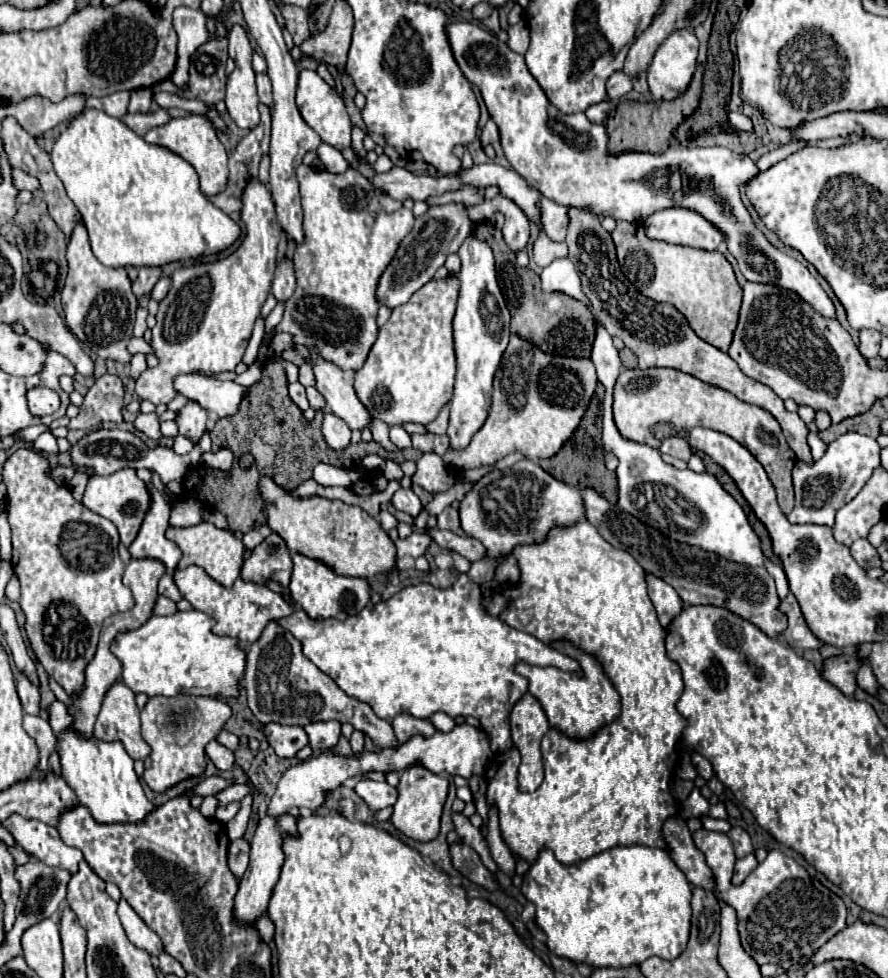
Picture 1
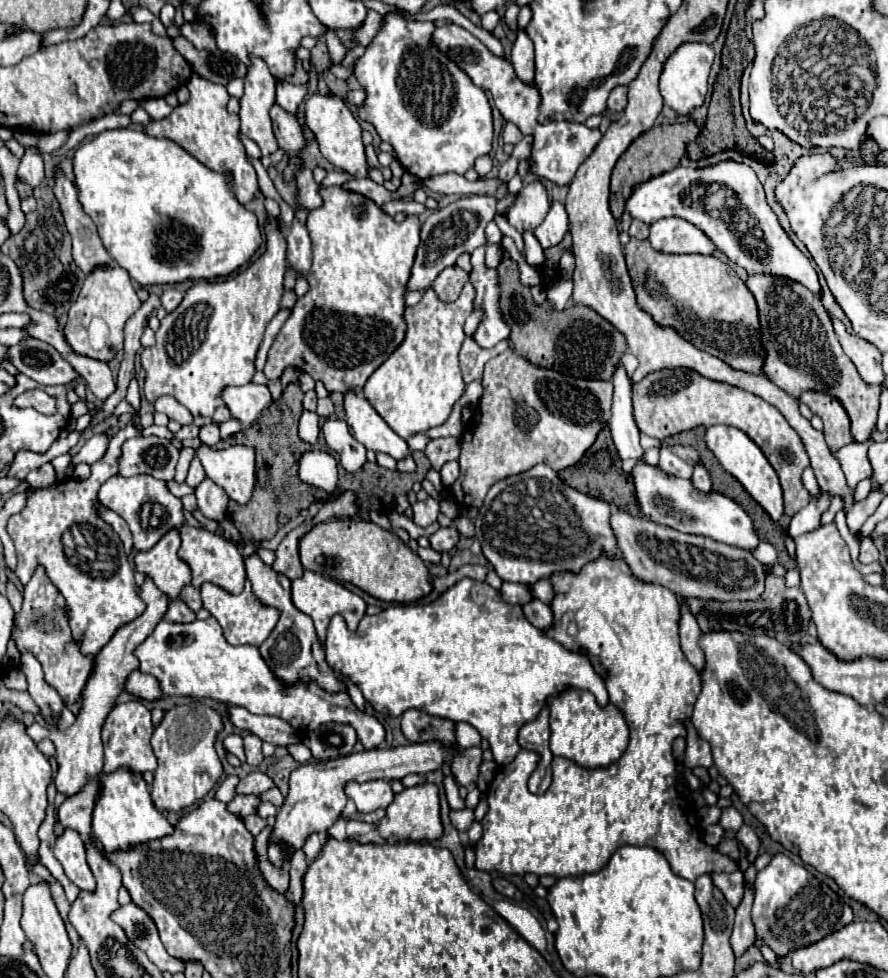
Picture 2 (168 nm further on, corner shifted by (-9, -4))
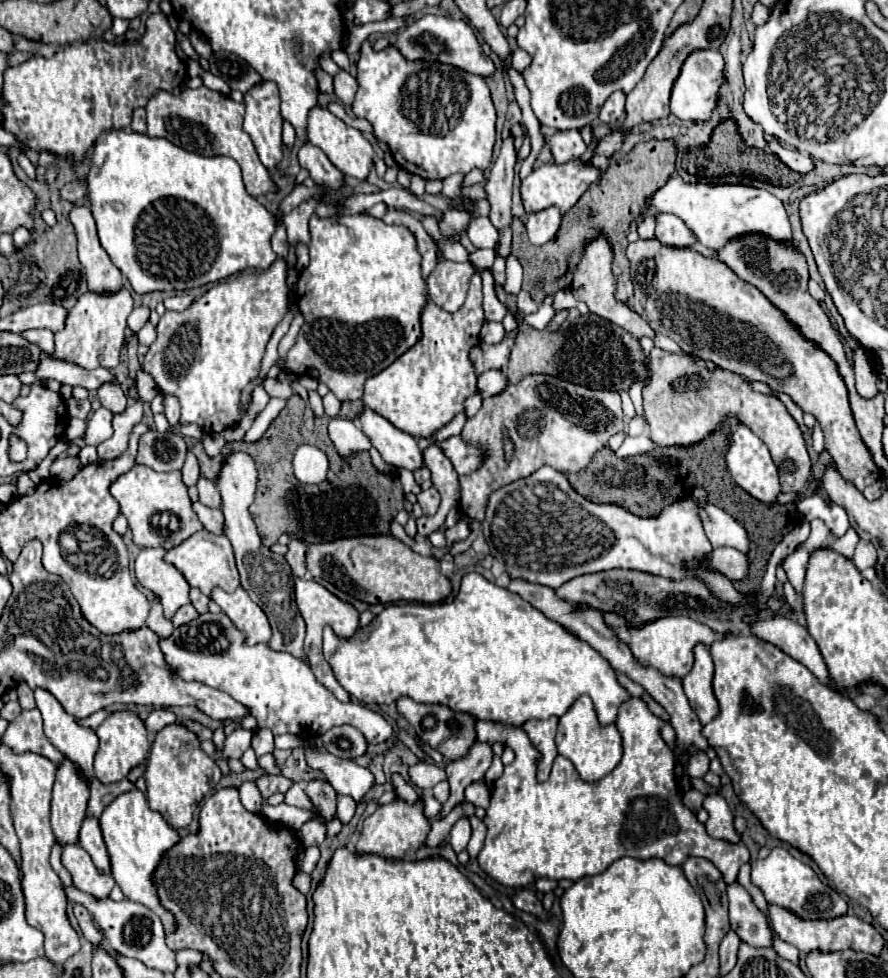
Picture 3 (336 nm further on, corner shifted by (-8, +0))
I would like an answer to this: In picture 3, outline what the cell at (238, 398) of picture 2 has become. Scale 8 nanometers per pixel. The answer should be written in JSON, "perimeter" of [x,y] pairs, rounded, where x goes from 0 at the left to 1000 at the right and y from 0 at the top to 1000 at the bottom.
{"perimeter":[[[323,383],[319,390],[312,388],[298,388],[296,390],[296,398],[303,402],[303,406],[316,406],[316,408],[325,408],[330,404],[330,398],[325,396],[328,388],[337,388],[334,383]]]}

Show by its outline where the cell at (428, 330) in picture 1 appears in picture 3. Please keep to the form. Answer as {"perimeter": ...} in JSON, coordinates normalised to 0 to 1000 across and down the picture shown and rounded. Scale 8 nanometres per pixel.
{"perimeter":[[[535,277],[526,306],[517,318],[503,320],[488,308],[479,310],[474,318],[474,347],[436,377],[411,390],[411,416],[465,447],[485,447],[485,443],[521,420],[521,410],[528,404],[537,402],[537,385],[528,369],[528,357],[539,351],[542,332],[542,281]]]}

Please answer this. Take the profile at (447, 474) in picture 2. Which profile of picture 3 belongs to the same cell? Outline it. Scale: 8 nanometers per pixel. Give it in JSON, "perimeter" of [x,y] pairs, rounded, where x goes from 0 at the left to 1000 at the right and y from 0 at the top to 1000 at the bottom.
{"perimeter":[[[508,447],[494,455],[497,459],[501,459],[501,465],[508,469],[517,486],[526,486],[533,480],[537,480],[537,475],[542,475],[544,463],[539,459],[533,459],[533,455],[524,455],[519,447]]]}

